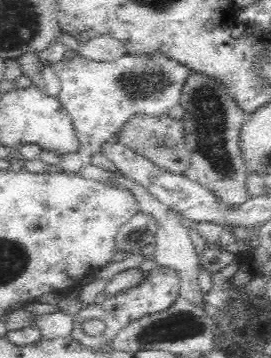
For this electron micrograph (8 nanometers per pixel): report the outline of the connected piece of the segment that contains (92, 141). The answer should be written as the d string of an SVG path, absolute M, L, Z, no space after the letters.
M162 49L127 52L121 57L99 62L74 55L54 67L61 81L57 98L69 114L80 141L80 150L76 154L61 157L59 166L67 173L77 173L91 164L91 157L102 153L105 145L117 138L122 127L138 113L155 118L167 114L171 107L179 104L183 86L195 75Z

